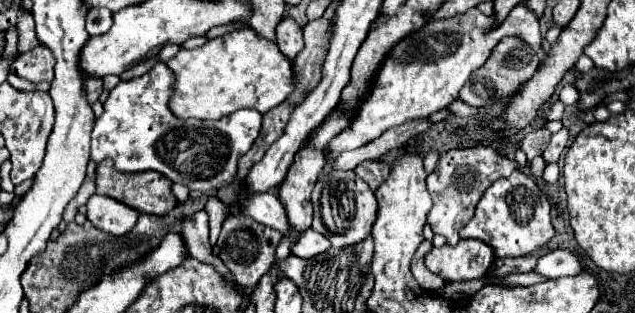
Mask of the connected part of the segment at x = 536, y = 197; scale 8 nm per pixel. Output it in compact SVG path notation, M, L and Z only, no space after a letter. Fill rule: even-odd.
M515 170L509 178L495 180L483 198L479 200L473 218L469 224L461 228L461 238L475 238L485 244L489 244L495 252L497 258L505 256L527 256L533 250L541 248L547 244L555 230L551 226L551 216L549 216L549 202L537 188L535 180L519 170Z

